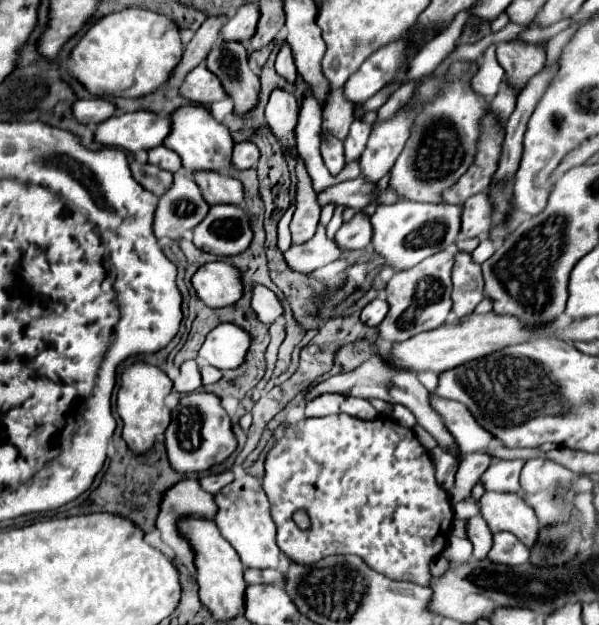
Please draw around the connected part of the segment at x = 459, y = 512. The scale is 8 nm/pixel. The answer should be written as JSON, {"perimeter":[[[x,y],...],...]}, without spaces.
{"perimeter":[[[470,498],[453,505],[454,518],[470,519],[480,513],[479,505]]]}

